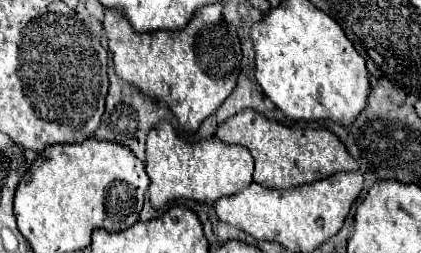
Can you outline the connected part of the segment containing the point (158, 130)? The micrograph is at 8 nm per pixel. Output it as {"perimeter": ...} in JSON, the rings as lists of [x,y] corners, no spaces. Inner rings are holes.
{"perimeter":[[[159,123],[159,127],[153,127],[147,135],[147,161],[145,161],[147,175],[151,179],[149,183],[149,201],[153,209],[161,209],[167,203],[175,199],[193,199],[199,203],[209,203],[213,205],[217,199],[225,195],[239,193],[241,189],[249,187],[253,183],[253,159],[249,151],[241,145],[225,145],[219,139],[209,139],[209,141],[199,141],[199,143],[187,143],[179,135],[175,135],[175,129],[169,123]]]}

